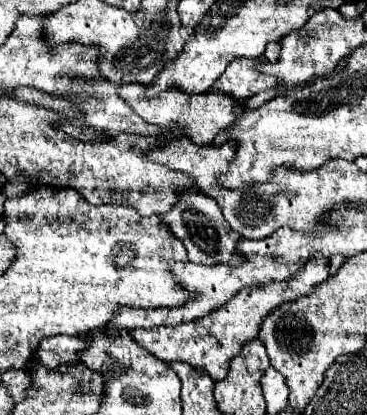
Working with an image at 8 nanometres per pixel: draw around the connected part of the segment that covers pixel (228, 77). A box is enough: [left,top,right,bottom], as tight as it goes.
[217,59,277,99]

